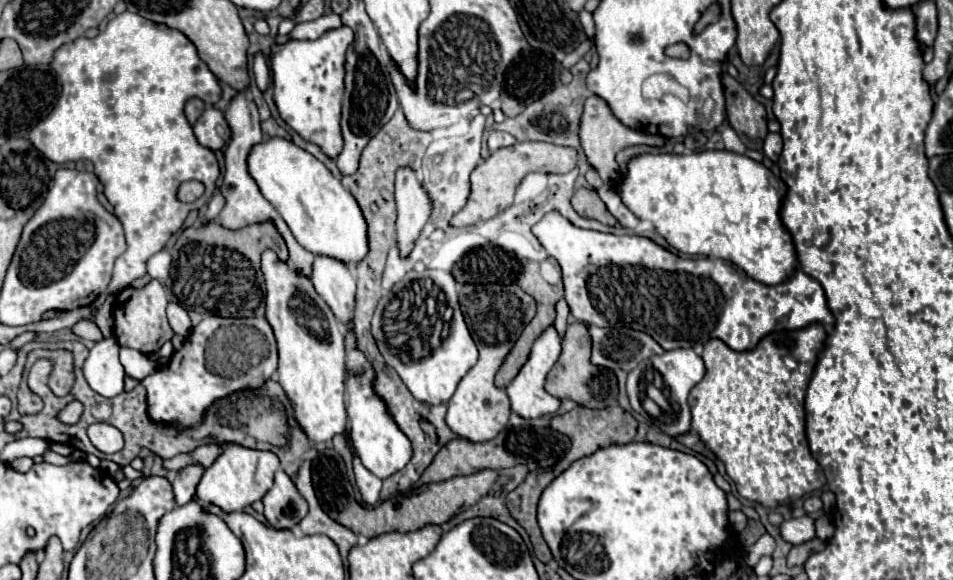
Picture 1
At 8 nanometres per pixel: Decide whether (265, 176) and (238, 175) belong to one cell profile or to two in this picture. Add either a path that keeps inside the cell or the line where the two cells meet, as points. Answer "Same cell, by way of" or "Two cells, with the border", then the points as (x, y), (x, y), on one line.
Two cells, with the border (264, 138), (259, 144), (254, 144), (251, 152), (248, 154), (248, 172), (256, 181), (256, 184), (258, 184), (262, 196), (274, 206), (288, 226)

